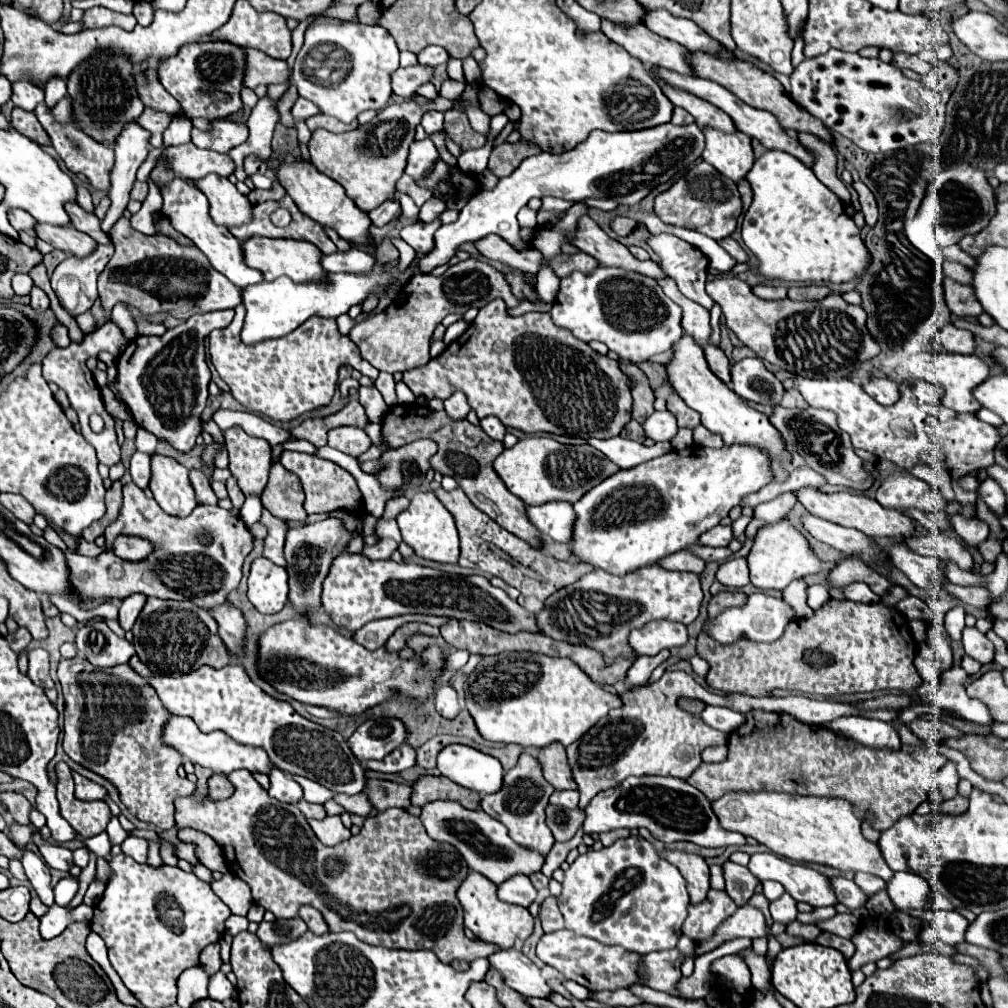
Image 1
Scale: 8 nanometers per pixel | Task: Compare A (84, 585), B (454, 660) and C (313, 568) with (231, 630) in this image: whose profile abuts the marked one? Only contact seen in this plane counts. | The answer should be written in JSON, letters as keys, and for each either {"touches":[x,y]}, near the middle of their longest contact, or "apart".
{"A":{"touches":[216,605]},"B":"apart","C":"apart"}

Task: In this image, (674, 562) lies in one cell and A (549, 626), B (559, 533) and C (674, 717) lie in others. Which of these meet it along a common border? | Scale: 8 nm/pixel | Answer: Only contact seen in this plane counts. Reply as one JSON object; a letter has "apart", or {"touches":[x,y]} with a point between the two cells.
{"A":{"touches":[676,570]},"B":"apart","C":"apart"}

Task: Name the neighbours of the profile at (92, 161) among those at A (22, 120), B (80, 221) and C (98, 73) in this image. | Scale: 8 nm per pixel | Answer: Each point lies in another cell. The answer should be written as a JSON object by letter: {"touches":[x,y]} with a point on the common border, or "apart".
{"A":{"touches":[41,126]},"B":"apart","C":{"touches":[91,137]}}

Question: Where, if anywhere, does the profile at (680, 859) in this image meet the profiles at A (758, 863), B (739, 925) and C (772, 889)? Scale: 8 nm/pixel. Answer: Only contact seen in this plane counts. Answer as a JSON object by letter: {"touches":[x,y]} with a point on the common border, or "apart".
{"A":"apart","B":"apart","C":"apart"}

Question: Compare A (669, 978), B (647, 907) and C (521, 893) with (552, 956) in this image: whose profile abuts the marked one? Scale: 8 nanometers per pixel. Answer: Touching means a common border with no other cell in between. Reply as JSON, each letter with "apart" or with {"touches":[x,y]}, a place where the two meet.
{"A":{"touches":[643,969]},"B":{"touches":[603,943]},"C":"apart"}

